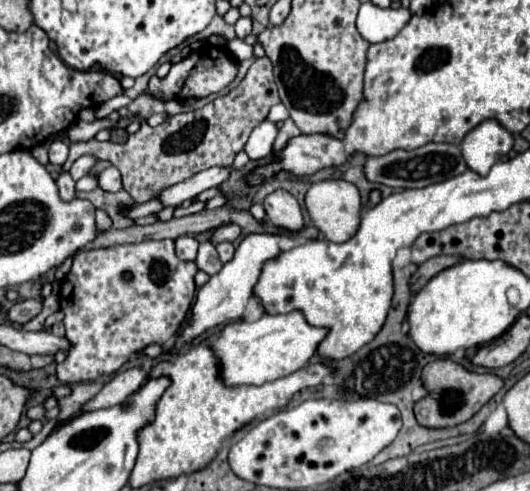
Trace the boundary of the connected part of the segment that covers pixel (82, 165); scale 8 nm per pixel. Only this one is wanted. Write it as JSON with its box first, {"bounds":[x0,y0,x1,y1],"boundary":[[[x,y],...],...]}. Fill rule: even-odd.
{"bounds":[71,155,97,181],"boundary":[[[83,155],[83,157],[79,157],[73,165],[71,165],[71,177],[75,179],[75,181],[79,181],[83,175],[87,175],[91,169],[93,169],[93,165],[97,163],[97,159],[93,157],[93,155]]]}

